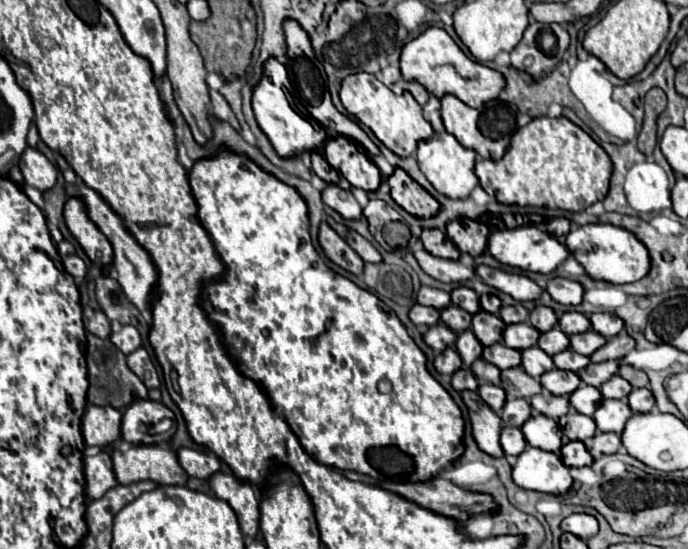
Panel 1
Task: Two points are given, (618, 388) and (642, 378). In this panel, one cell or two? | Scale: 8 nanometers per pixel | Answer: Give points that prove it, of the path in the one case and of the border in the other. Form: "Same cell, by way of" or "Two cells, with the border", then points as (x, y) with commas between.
Two cells, with the border (617, 374), (620, 375), (620, 377), (626, 379), (626, 381), (628, 381), (628, 383), (632, 385), (633, 389)

